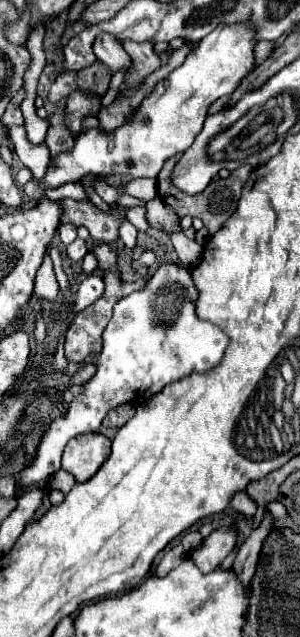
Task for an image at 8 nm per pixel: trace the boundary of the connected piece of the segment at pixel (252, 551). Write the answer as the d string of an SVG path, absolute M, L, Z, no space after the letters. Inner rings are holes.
M267 514L257 528L253 528L253 532L247 536L247 540L241 544L239 548L239 554L233 562L233 568L235 572L239 574L239 578L243 582L251 582L253 576L255 576L255 570L257 570L257 558L261 554L261 546L263 542L267 540L265 536L271 534L271 530L275 530L275 520L271 514Z

